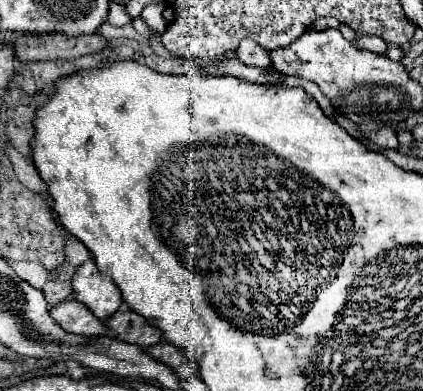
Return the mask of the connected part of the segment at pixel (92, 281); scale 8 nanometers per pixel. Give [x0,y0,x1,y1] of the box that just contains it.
[72,261,122,319]

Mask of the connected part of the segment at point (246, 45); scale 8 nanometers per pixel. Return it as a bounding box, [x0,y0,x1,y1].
[236,39,270,67]

